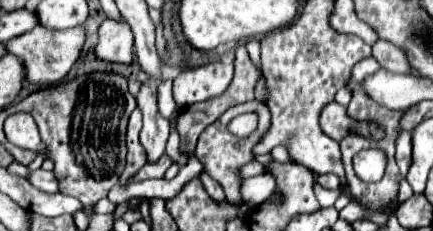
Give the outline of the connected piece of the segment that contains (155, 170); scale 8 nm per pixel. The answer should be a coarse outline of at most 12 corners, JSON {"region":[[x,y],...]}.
{"region":[[161,156],[153,164],[145,164],[135,180],[163,178],[171,166],[169,156]]}

